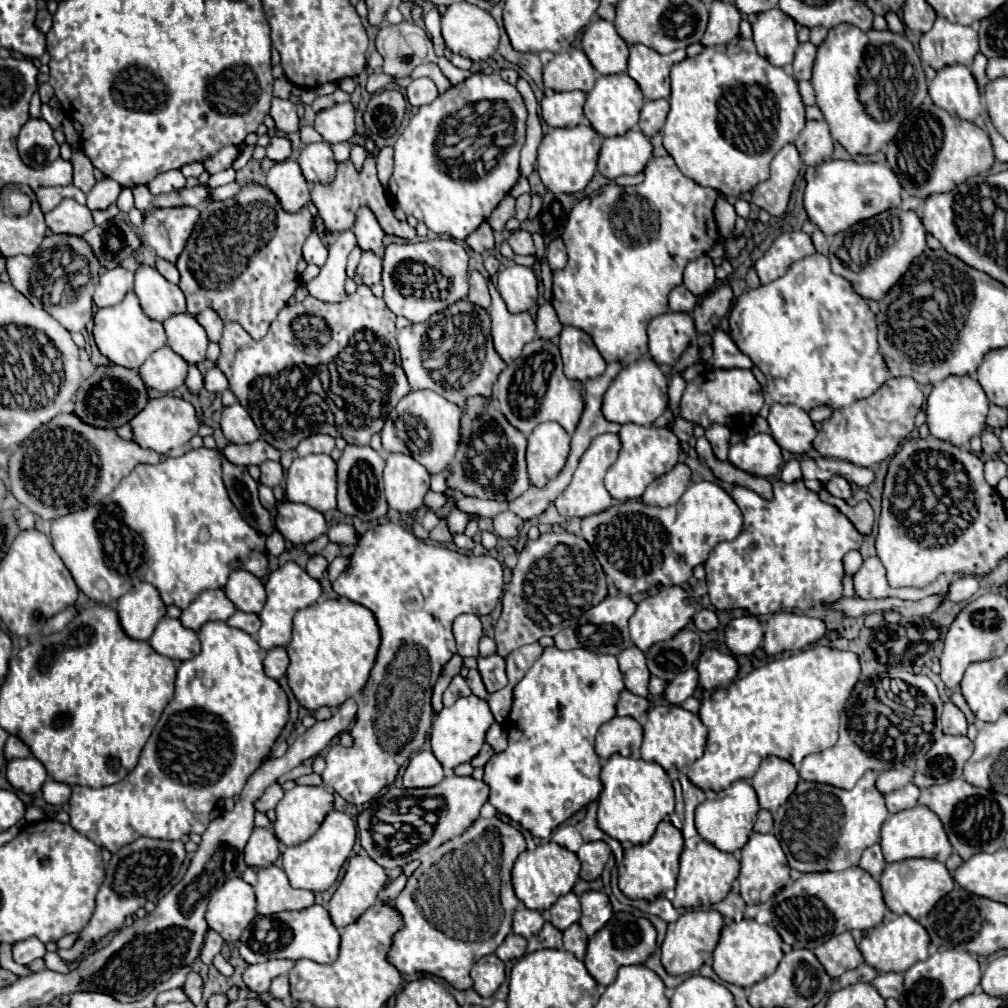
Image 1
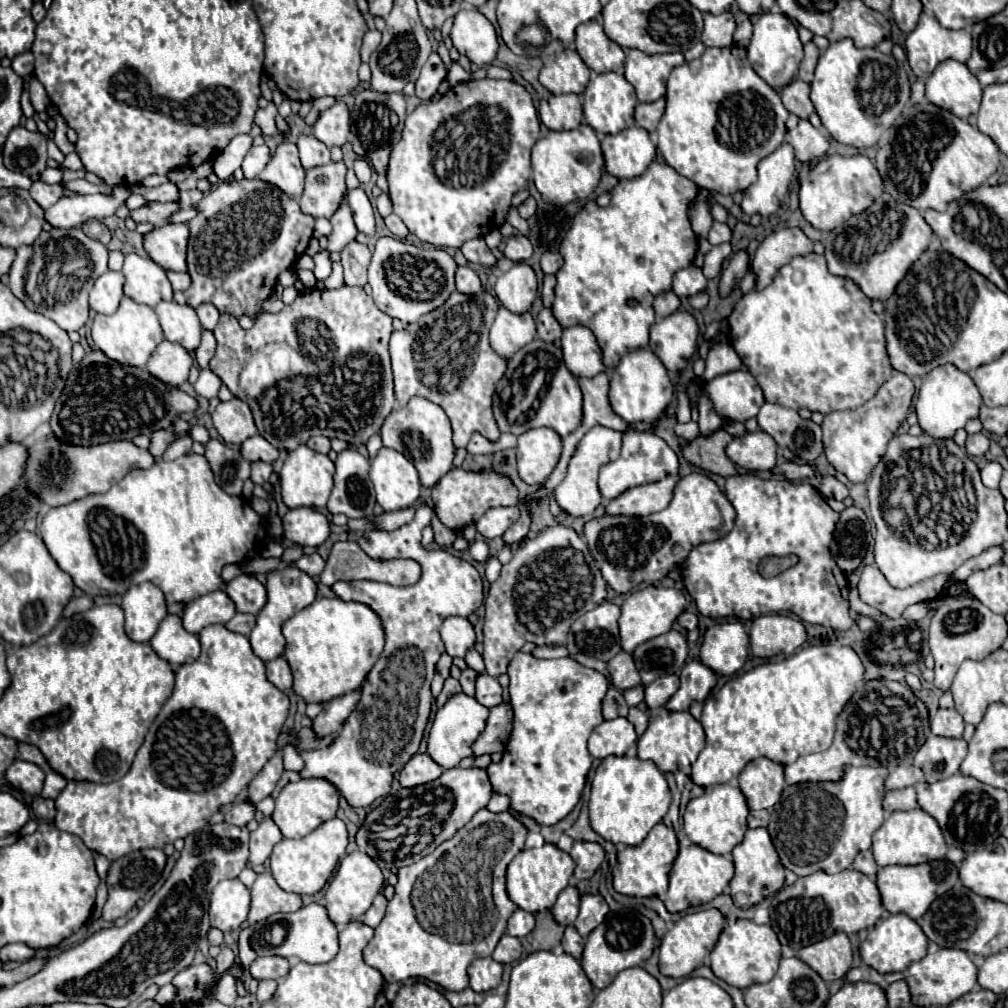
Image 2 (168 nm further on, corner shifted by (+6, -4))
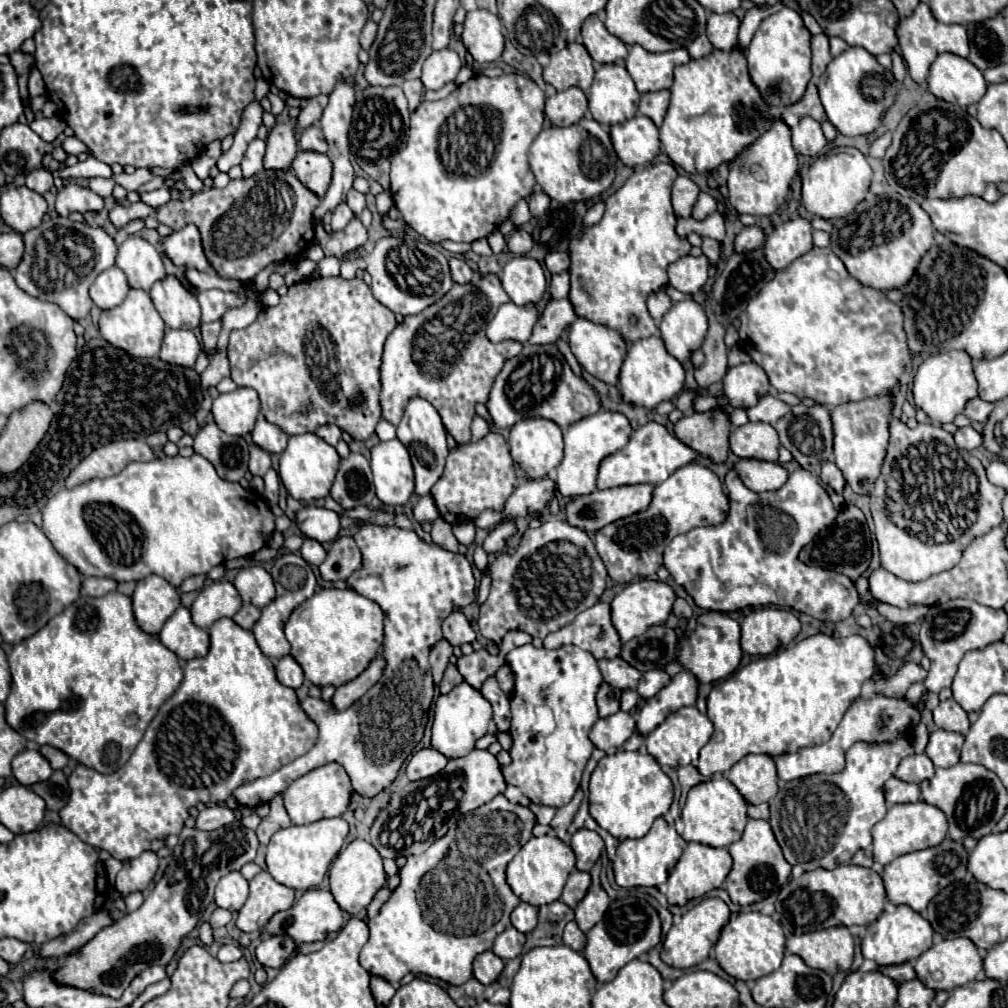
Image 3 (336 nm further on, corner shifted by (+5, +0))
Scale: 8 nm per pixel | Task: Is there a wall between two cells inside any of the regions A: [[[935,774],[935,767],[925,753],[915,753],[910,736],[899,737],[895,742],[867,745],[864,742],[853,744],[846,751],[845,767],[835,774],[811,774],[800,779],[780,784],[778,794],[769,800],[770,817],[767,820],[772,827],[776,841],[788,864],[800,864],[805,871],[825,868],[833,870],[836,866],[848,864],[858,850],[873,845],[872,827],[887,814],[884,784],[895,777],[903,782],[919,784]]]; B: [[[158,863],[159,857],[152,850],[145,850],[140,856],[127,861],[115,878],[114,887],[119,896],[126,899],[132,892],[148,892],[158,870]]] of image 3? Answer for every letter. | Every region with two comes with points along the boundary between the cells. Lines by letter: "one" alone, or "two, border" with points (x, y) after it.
A: two, border (915, 753), (908, 754), (897, 765), (893, 773), (894, 776)
B: one

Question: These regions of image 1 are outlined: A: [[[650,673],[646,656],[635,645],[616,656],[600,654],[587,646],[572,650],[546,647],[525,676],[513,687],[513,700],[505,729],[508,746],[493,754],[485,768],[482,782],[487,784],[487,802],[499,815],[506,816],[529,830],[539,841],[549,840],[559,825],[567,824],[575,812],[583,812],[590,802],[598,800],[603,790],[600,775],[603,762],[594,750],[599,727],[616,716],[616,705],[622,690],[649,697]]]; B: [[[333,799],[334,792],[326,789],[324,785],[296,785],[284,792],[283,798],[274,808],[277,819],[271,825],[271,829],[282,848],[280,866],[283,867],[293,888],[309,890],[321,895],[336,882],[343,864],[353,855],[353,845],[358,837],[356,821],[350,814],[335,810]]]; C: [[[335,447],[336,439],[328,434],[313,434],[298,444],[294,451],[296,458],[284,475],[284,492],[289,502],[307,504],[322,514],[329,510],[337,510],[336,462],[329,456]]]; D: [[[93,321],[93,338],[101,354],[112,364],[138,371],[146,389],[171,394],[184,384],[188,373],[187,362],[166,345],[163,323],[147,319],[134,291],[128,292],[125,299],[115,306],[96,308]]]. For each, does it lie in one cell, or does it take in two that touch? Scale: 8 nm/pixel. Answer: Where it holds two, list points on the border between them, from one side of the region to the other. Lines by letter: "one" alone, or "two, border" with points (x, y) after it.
A: two, border (618, 657), (617, 663), (625, 688)
B: two, border (334, 809), (322, 820), (317, 829), (307, 839), (297, 845), (289, 845), (282, 848)
C: two, border (328, 455), (326, 453), (308, 453), (296, 457)
D: two, border (165, 345), (159, 347), (138, 370)

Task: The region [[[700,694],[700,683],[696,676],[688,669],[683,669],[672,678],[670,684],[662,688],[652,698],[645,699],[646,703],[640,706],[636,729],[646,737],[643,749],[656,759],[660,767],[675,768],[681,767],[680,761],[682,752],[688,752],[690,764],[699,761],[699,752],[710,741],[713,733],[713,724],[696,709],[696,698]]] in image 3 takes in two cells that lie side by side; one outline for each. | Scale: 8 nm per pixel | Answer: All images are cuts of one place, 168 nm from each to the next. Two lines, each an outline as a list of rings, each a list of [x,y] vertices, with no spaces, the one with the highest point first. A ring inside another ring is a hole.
[[[683,669],[652,698],[640,706],[636,729],[647,737],[656,726],[662,724],[671,712],[684,707],[695,707],[700,694],[700,683],[688,669]]]
[[[684,707],[675,712],[671,712],[668,717],[647,734],[643,749],[647,754],[651,754],[656,759],[660,767],[675,768],[681,767],[683,760],[680,761],[682,752],[688,752],[690,764],[696,764],[699,761],[699,752],[710,741],[713,733],[713,724],[708,719],[708,715],[704,715],[696,707]]]

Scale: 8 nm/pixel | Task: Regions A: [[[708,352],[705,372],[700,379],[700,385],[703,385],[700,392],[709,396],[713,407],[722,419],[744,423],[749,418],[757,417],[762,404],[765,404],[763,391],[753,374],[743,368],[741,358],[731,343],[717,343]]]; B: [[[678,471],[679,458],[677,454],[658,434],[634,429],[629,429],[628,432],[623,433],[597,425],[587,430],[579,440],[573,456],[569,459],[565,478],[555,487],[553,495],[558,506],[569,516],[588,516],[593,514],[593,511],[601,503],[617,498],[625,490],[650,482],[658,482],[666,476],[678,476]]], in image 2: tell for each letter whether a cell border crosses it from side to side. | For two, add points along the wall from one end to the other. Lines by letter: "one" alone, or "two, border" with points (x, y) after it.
A: two, border (742, 368), (715, 375), (711, 379), (701, 382)
B: two, border (624, 433), (616, 458), (605, 463), (597, 473), (597, 487), (604, 501)

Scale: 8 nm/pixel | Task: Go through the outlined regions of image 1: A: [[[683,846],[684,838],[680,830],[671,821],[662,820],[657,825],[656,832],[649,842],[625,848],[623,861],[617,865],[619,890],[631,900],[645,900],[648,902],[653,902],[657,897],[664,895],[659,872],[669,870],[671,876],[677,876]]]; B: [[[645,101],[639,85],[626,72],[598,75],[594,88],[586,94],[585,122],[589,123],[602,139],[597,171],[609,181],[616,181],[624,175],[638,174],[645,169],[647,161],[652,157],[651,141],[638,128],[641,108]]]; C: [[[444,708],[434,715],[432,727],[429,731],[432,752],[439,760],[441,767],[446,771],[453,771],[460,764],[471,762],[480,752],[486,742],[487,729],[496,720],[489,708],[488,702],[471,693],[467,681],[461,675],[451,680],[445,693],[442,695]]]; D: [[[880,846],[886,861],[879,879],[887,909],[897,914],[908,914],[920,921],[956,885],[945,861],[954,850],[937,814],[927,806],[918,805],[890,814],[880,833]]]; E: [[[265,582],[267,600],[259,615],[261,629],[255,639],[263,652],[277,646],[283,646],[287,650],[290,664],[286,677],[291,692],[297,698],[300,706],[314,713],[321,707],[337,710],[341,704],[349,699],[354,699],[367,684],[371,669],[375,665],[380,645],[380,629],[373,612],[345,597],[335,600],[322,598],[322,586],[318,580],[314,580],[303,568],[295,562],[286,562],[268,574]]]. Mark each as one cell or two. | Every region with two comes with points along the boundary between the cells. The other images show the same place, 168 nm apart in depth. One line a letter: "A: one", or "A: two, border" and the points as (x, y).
A: one
B: two, border (637, 127), (632, 127), (621, 135), (602, 139)
C: two, border (472, 693), (459, 697), (453, 703), (444, 707)
D: two, border (886, 863), (907, 857), (927, 857), (943, 863)
E: two, border (321, 599), (302, 607), (292, 617), (291, 637), (283, 646)

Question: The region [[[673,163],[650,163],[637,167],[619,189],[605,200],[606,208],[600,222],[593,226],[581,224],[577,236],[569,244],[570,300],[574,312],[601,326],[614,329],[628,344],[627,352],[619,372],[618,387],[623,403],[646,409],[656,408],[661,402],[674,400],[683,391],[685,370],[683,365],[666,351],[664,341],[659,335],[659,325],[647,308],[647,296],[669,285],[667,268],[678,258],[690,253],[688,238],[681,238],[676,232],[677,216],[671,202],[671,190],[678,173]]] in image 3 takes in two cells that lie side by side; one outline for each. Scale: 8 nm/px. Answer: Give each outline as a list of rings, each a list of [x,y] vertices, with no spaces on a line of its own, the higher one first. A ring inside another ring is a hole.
[[[650,163],[637,167],[619,189],[605,200],[606,208],[600,222],[593,226],[581,224],[577,236],[569,244],[570,300],[574,312],[580,318],[586,318],[601,326],[614,329],[630,345],[636,340],[659,335],[659,325],[654,321],[647,308],[647,296],[669,285],[667,268],[678,258],[690,253],[688,238],[681,238],[676,232],[677,216],[671,202],[671,190],[678,173],[673,163]]]
[[[660,335],[642,338],[627,346],[619,372],[618,387],[623,403],[646,409],[656,408],[661,402],[674,400],[683,391],[685,382],[683,365],[666,351]]]

